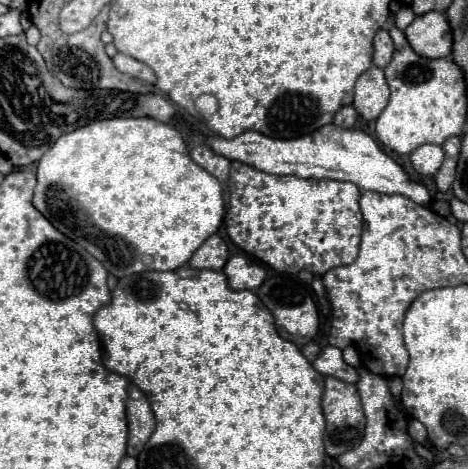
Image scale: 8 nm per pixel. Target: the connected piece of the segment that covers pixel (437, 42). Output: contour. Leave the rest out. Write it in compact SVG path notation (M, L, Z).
M438 11L416 17L404 33L412 49L416 49L422 57L440 59L452 53L452 31L446 17Z

